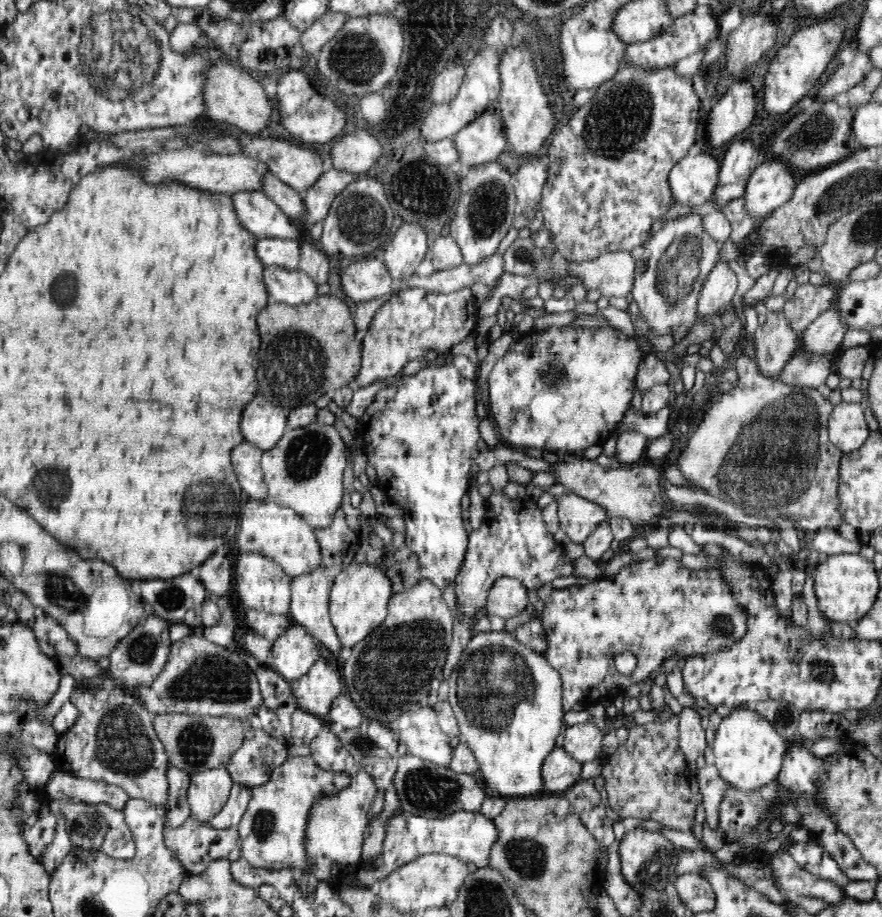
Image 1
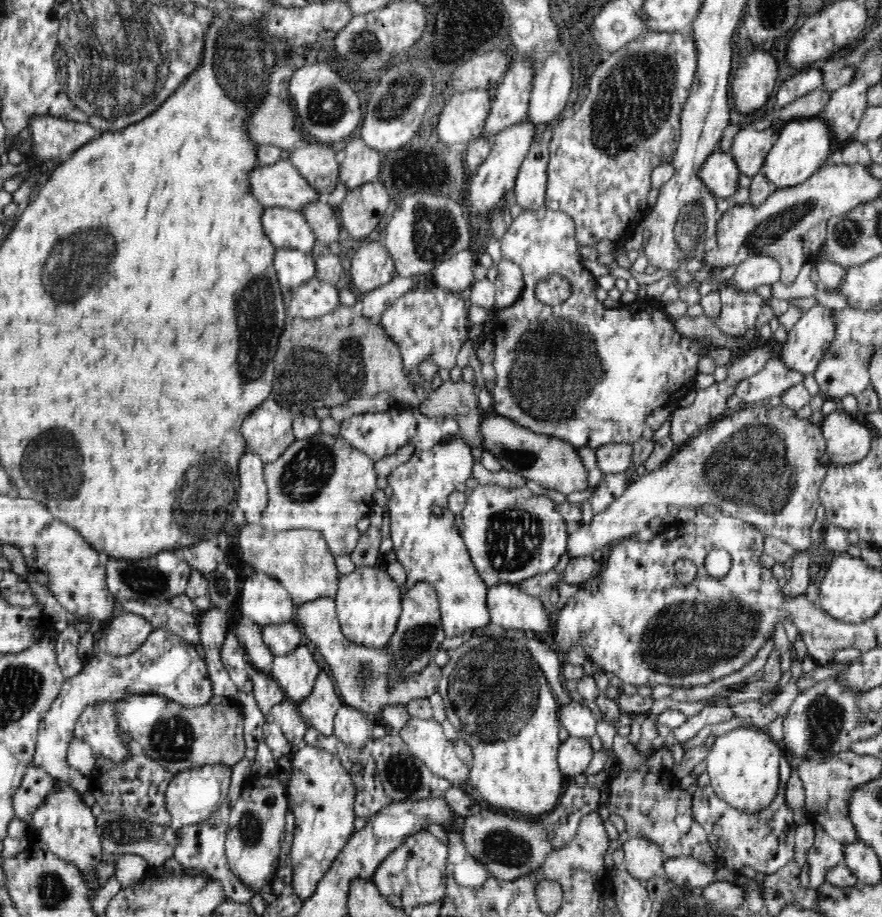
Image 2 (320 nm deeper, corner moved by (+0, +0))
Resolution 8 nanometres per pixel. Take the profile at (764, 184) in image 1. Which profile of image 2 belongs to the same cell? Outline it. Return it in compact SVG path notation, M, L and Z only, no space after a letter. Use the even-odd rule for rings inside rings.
M799 117L782 123L781 132L774 146L771 146L761 168L768 181L776 189L792 189L802 184L814 171L834 158L834 145L830 142L830 133L822 118Z

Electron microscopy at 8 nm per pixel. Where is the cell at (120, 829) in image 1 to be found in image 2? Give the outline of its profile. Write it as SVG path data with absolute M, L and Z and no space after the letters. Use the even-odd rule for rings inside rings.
M132 743L132 758L128 758L124 764L111 764L105 758L95 757L95 768L91 772L89 792L95 799L96 811L117 812L134 814L142 820L150 820L152 823L170 827L171 816L164 808L164 792L175 773L166 770L155 760L140 750L136 743Z

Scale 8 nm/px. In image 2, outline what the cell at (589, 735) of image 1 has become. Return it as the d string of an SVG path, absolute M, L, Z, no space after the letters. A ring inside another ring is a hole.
M572 701L569 704L560 705L559 721L566 728L570 737L578 737L588 740L596 734L596 715L584 704Z

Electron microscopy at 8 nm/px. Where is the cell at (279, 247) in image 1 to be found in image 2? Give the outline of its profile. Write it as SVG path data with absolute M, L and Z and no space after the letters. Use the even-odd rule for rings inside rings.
M275 250L273 265L282 290L302 286L316 274L312 256L302 250Z

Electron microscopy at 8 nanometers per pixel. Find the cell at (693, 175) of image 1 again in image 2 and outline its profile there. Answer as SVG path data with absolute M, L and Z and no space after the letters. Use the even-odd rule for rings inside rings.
M716 150L699 167L698 180L714 198L730 200L738 191L740 172L730 152Z

